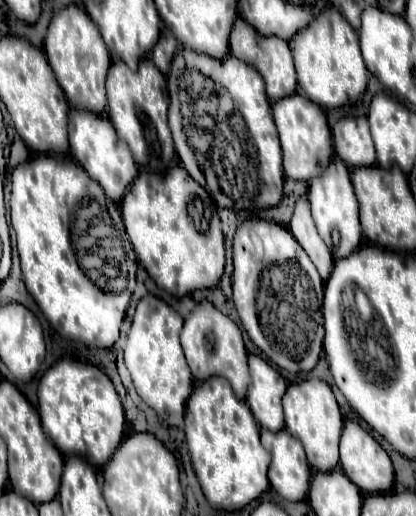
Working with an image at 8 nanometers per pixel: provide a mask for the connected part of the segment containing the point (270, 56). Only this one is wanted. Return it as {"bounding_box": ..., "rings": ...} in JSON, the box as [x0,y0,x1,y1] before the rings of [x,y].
{"bounding_box":[229,19,297,101],"rings":[[[237,19],[233,25],[233,31],[231,31],[229,49],[231,49],[233,57],[245,61],[247,65],[251,65],[253,69],[259,71],[259,75],[265,79],[265,91],[271,101],[283,99],[283,97],[293,95],[297,91],[293,57],[291,57],[289,45],[285,41],[279,41],[277,37],[271,37],[271,39],[259,37],[259,33],[255,33],[255,29],[251,29],[251,25],[247,25],[243,19]]]}

